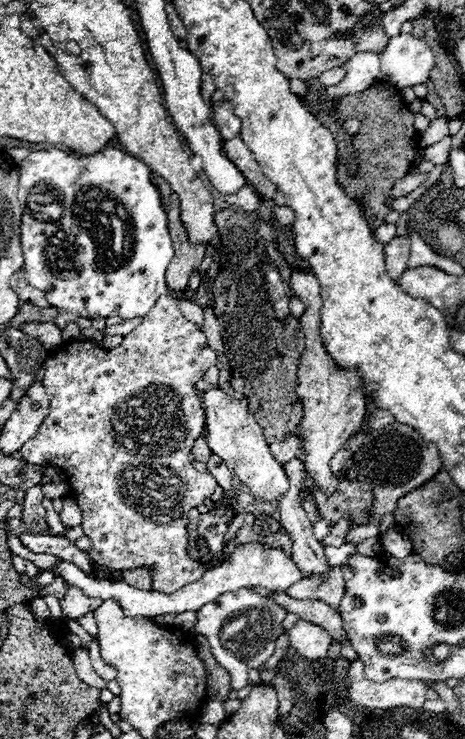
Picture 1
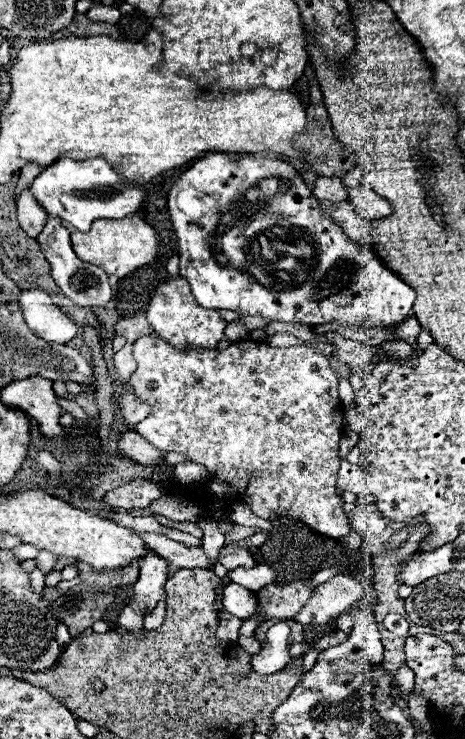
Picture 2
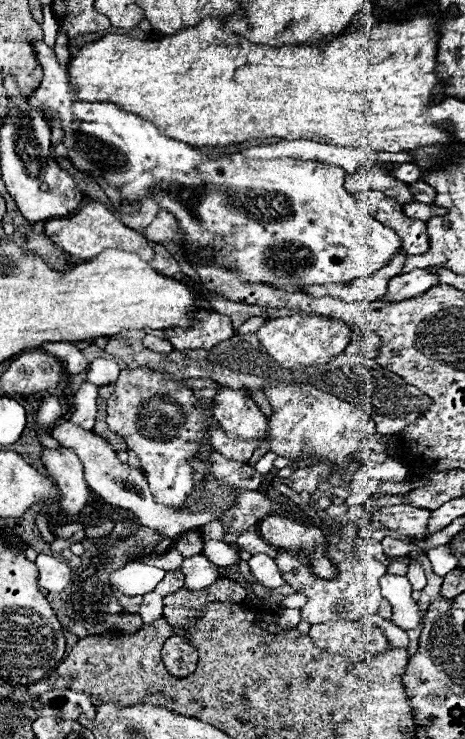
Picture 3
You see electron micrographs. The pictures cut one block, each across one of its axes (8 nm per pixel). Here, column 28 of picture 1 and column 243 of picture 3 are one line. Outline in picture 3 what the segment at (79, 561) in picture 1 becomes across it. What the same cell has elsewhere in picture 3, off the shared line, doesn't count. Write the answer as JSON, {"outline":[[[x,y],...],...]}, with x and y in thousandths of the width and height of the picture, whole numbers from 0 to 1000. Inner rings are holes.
{"outline":[[[525,720],[512,725],[508,731],[508,739],[538,747],[538,750],[574,750],[587,756],[594,756],[598,744],[589,739],[581,739],[559,723],[551,720]]]}

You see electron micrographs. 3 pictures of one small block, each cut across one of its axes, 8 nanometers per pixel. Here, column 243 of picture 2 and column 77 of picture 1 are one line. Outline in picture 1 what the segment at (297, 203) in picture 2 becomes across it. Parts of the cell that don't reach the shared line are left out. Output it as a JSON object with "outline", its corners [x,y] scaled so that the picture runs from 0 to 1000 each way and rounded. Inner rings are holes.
{"outline":[[[108,200],[108,203],[82,203],[82,206],[65,206],[43,222],[39,222],[39,233],[43,233],[43,252],[39,252],[39,268],[43,273],[52,276],[52,290],[47,290],[47,306],[43,306],[43,322],[47,322],[47,344],[52,344],[52,365],[56,365],[56,376],[60,382],[90,392],[99,398],[99,406],[120,414],[120,417],[133,417],[133,419],[146,419],[146,422],[159,422],[163,428],[176,428],[176,430],[232,430],[232,428],[258,428],[267,433],[280,433],[280,430],[305,430],[318,425],[318,419],[335,411],[335,406],[353,398],[366,395],[366,390],[357,387],[357,379],[353,379],[353,371],[357,371],[357,363],[374,346],[374,333],[370,333],[370,325],[366,325],[366,317],[361,317],[361,295],[357,295],[357,287],[348,281],[348,271],[344,271],[344,260],[340,254],[323,246],[323,227],[314,222],[305,222],[297,214],[280,211],[275,206],[267,203],[245,203],[245,200],[228,200],[228,203],[215,203],[198,211],[172,211],[172,208],[151,208],[151,206],[133,206],[125,200]],[[176,257],[206,257],[215,263],[211,265],[211,281],[159,281],[163,279],[163,268]],[[116,276],[129,276],[133,279],[133,292],[125,298],[116,298],[116,292],[108,292],[99,287],[99,279],[116,279]]]}

